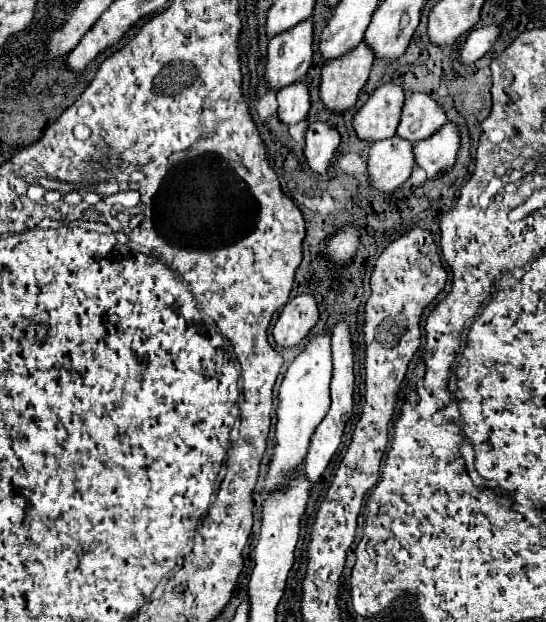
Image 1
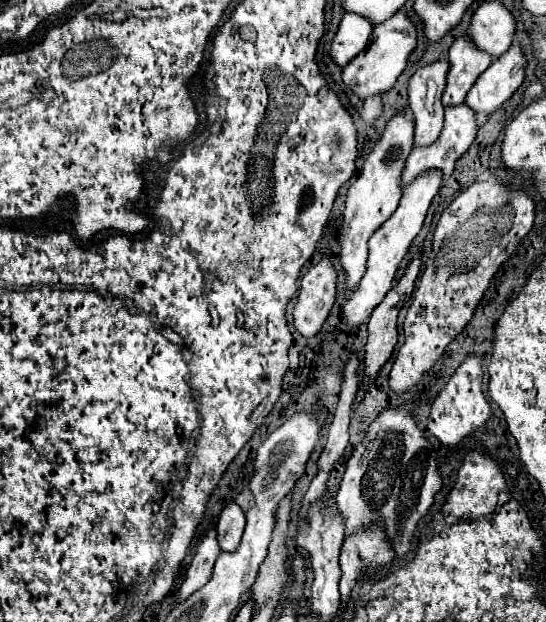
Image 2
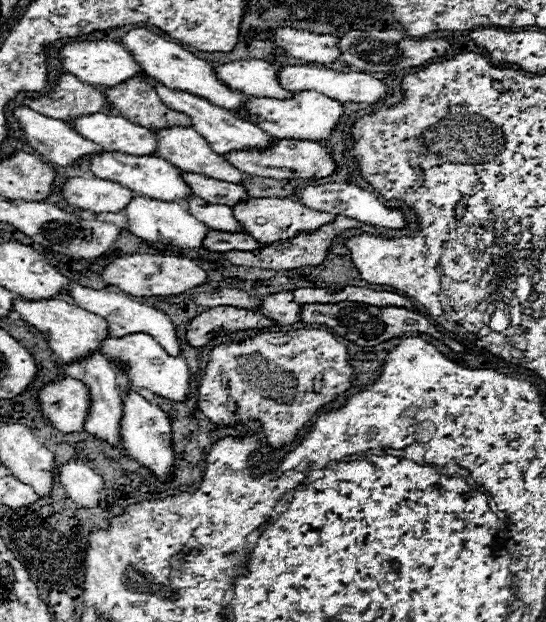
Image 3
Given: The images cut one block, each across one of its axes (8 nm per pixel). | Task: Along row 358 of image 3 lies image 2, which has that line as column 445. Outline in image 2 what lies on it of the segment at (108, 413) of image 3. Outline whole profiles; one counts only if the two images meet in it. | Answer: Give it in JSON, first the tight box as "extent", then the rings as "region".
{"extent":[442,36,492,106],"region":[[[466,36],[454,40],[448,52],[450,70],[446,74],[446,88],[442,94],[444,106],[462,104],[478,76],[492,64],[492,56],[478,50]]]}

